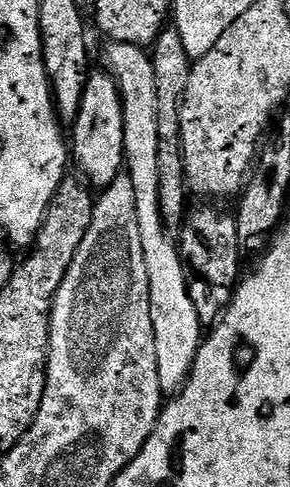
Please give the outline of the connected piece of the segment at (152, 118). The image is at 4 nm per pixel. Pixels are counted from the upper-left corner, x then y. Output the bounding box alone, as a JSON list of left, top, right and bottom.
[103,43,205,397]

